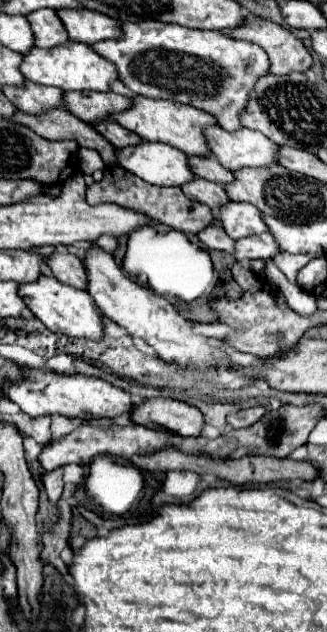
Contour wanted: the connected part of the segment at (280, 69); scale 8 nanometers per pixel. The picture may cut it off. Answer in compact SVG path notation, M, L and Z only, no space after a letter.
M245 16L243 24L225 30L223 34L235 40L247 40L259 44L269 56L269 72L289 74L305 72L311 66L311 54L299 38L295 38L287 28L259 16Z

